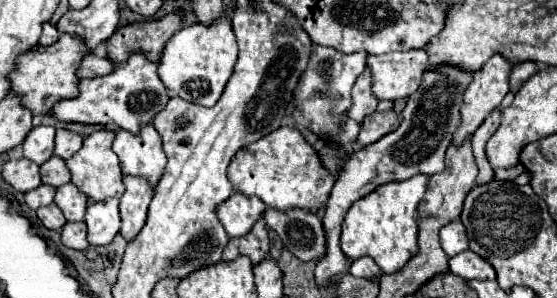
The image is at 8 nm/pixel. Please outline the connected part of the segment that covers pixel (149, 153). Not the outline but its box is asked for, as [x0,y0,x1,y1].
[113,124,167,186]

